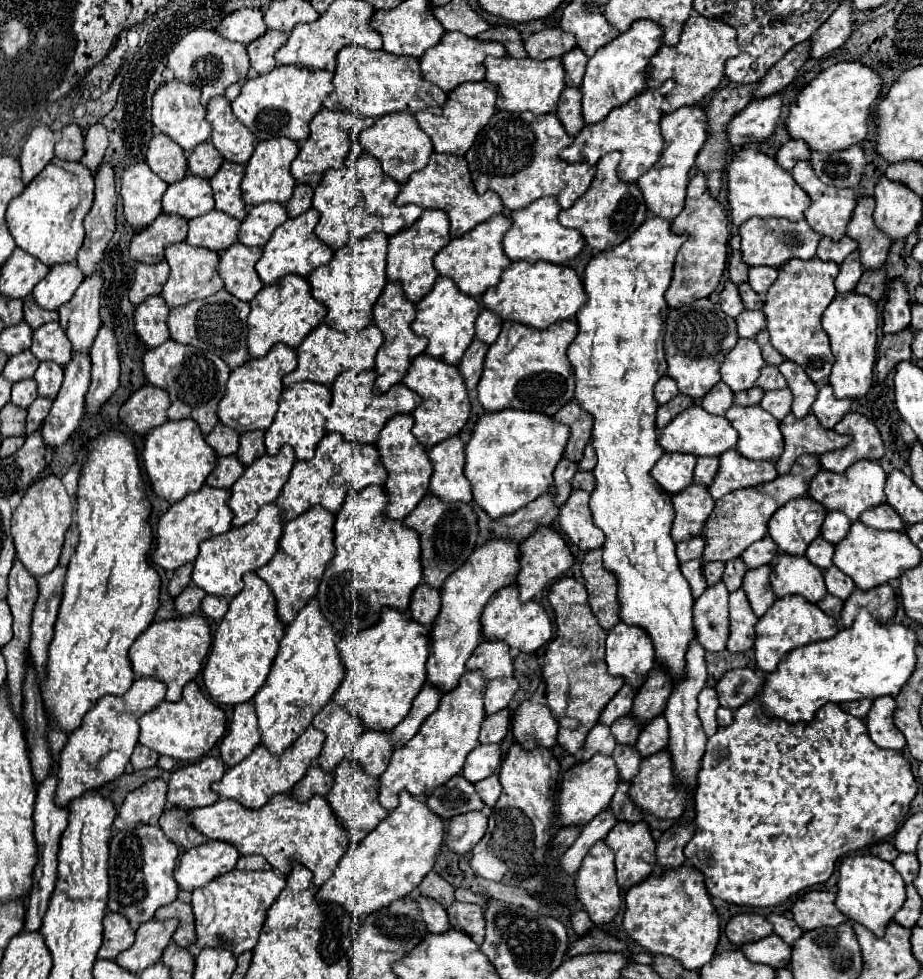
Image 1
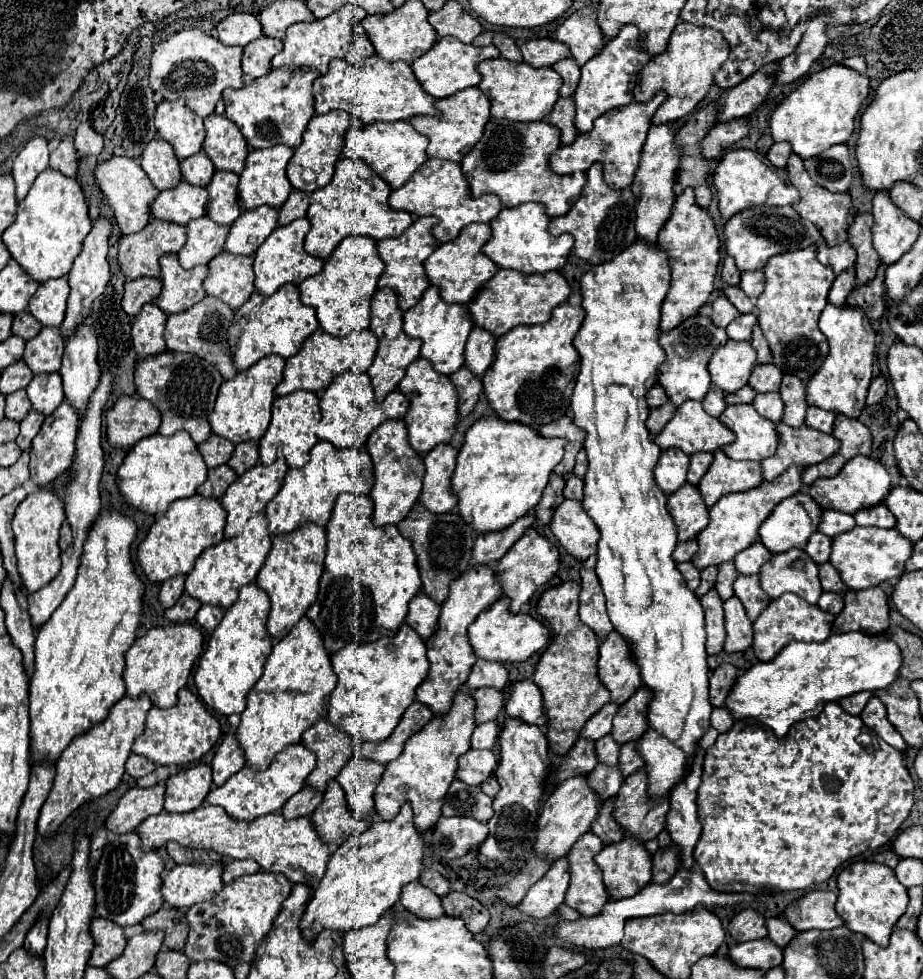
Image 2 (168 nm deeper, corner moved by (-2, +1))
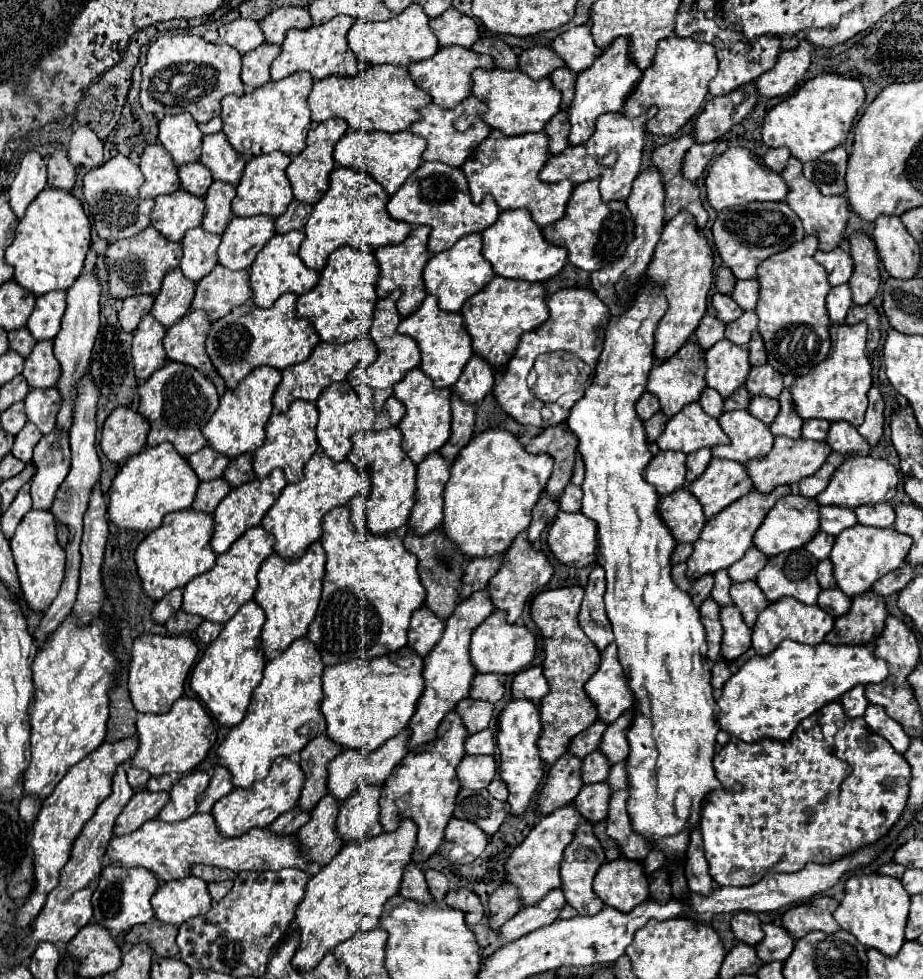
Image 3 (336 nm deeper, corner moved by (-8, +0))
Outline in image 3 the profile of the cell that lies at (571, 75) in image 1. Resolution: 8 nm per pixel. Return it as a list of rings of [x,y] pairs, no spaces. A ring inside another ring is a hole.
[[[562,67],[562,69],[556,69],[550,75],[550,81],[562,93],[562,103],[564,105],[570,105],[570,101],[574,97],[574,81],[576,81],[576,75],[570,73],[570,69]]]

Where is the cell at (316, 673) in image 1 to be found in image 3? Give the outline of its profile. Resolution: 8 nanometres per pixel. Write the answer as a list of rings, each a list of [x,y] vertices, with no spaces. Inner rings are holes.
[[[308,639],[294,641],[280,657],[272,659],[264,667],[264,677],[254,689],[244,721],[232,727],[222,745],[216,749],[218,765],[230,771],[234,787],[250,789],[254,781],[268,775],[268,769],[276,757],[300,753],[310,739],[324,733],[326,723],[320,711],[322,671],[324,665],[318,651]]]

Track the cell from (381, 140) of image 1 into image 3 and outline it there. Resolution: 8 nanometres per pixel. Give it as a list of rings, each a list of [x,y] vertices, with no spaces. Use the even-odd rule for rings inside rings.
[[[348,131],[334,147],[334,161],[340,167],[352,167],[352,169],[372,177],[374,181],[378,181],[384,187],[384,191],[388,195],[392,195],[420,167],[424,147],[426,147],[426,143],[422,141],[422,137],[418,137],[410,131],[402,131],[402,133]]]

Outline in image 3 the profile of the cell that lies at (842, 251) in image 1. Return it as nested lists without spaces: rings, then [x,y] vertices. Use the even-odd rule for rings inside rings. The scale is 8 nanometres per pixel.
[[[836,247],[836,249],[828,251],[828,253],[816,251],[814,261],[818,261],[824,267],[832,287],[848,283],[850,273],[852,273],[852,261],[850,261],[850,253],[844,251],[842,247]]]

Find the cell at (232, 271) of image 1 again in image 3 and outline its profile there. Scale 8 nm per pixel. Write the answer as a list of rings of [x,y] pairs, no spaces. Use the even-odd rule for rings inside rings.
[[[216,265],[204,279],[198,281],[190,311],[204,311],[210,321],[224,317],[230,309],[252,299],[248,271],[230,271]]]

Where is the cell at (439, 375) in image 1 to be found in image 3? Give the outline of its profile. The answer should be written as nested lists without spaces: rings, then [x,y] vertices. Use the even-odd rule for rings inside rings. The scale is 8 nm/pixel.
[[[416,367],[398,385],[394,385],[394,397],[406,407],[406,415],[398,423],[398,429],[402,431],[402,449],[414,463],[420,463],[426,459],[428,453],[438,451],[450,437],[452,393],[450,389],[434,389],[432,381]]]

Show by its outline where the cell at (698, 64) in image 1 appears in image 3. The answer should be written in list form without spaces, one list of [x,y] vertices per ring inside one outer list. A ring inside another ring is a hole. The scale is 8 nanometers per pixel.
[[[674,35],[662,39],[656,49],[652,65],[644,71],[640,83],[626,97],[622,115],[632,119],[654,105],[658,107],[658,113],[646,121],[646,131],[652,135],[676,135],[698,113],[700,105],[708,95],[708,83],[716,77],[716,71],[718,59],[716,49],[712,45],[680,39]]]

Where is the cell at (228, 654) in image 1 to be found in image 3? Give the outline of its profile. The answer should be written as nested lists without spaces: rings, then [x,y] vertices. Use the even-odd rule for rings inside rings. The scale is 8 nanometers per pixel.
[[[254,601],[242,605],[238,613],[228,623],[224,623],[218,639],[206,647],[204,655],[192,669],[190,689],[222,725],[232,727],[244,719],[244,713],[252,699],[252,691],[262,679],[266,661],[260,649],[260,631],[264,619],[264,611]]]

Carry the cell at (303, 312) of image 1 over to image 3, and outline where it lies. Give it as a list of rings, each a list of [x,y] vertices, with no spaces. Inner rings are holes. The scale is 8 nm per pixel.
[[[284,293],[268,309],[258,309],[256,305],[246,303],[232,309],[226,317],[212,321],[210,335],[206,337],[206,353],[228,389],[236,389],[256,367],[268,365],[282,371],[308,359],[318,345],[318,335],[308,321],[296,317],[296,299],[294,293]]]

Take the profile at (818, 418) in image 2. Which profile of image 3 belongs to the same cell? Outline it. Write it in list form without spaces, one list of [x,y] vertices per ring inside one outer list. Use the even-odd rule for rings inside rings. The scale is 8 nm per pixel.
[[[818,419],[804,421],[804,425],[802,425],[802,437],[804,439],[812,439],[812,441],[824,441],[826,433],[828,433],[828,427],[830,427],[828,421],[818,421]]]

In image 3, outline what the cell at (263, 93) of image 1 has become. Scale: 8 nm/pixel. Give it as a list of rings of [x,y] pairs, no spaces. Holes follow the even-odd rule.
[[[294,73],[280,81],[268,81],[266,85],[254,89],[248,95],[236,97],[226,95],[222,99],[222,133],[228,143],[246,157],[256,157],[272,151],[280,151],[288,157],[302,153],[306,147],[306,133],[312,125],[308,109],[308,93],[314,85],[314,79],[308,73]]]

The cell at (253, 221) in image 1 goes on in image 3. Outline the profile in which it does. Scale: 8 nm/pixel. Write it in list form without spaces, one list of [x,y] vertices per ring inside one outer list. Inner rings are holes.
[[[234,217],[218,247],[218,263],[226,269],[240,271],[248,269],[260,249],[274,237],[274,219],[272,217]]]

